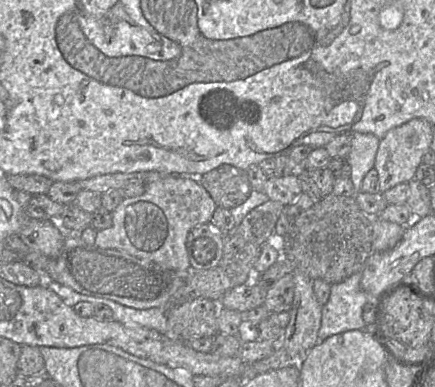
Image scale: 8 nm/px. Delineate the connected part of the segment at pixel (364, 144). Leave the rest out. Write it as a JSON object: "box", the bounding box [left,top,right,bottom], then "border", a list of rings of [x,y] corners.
{"box":[346,133,380,192],"border":[[[370,133],[352,134],[351,149],[346,159],[350,166],[350,179],[355,192],[360,192],[364,176],[374,167],[379,142],[380,139]]]}

